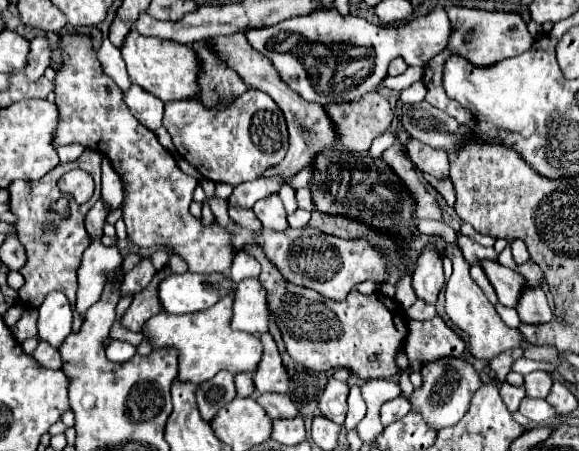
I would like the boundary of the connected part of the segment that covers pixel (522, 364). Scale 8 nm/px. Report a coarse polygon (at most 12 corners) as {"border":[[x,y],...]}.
{"border":[[518,359],[512,365],[516,373],[530,373],[530,371],[554,371],[552,365],[542,365],[530,359]]}

